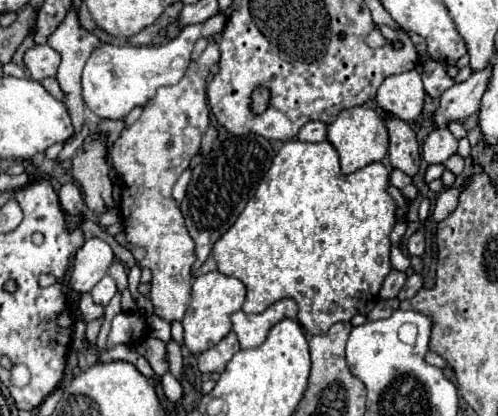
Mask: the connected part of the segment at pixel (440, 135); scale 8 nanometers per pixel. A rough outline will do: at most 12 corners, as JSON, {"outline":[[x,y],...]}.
{"outline":[[436,128],[422,144],[428,164],[448,160],[458,140],[448,128]]}

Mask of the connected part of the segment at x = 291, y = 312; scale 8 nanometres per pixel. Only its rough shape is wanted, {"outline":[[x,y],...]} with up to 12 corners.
{"outline":[[290,298],[260,314],[234,312],[232,332],[240,348],[256,348],[284,318],[296,320]]}

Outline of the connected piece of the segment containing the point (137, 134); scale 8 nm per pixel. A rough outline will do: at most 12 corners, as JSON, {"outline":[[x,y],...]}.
{"outline":[[210,42],[110,148],[150,300],[182,320],[196,260],[172,186],[208,128]]}

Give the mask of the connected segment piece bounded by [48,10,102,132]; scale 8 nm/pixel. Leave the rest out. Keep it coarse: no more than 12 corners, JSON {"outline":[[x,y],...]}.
{"outline":[[70,10],[48,38],[62,54],[56,80],[76,132],[84,120],[80,76],[102,42]]}

